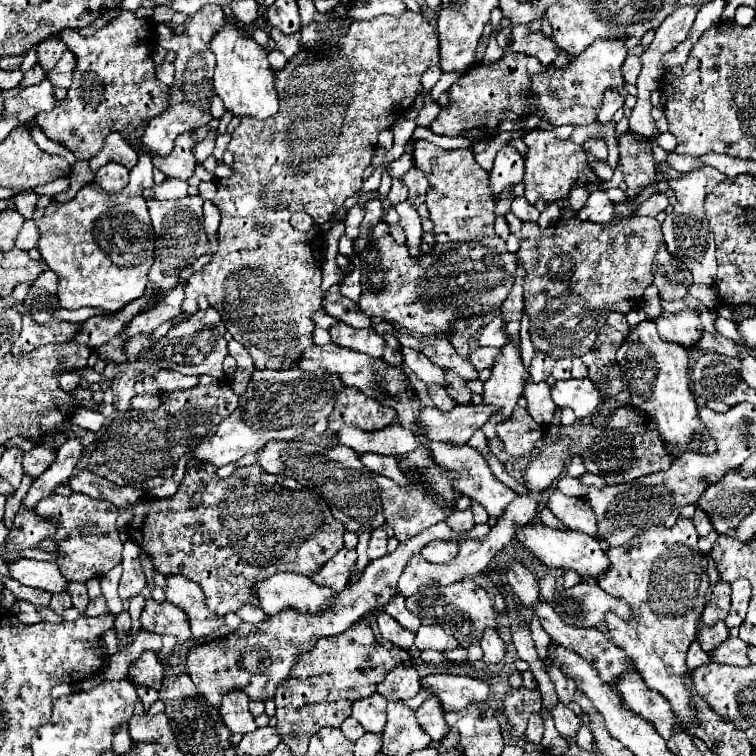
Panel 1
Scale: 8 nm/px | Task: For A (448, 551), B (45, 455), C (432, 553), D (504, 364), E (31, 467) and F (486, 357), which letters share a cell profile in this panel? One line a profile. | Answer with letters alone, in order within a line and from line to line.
A C
B E
D
F

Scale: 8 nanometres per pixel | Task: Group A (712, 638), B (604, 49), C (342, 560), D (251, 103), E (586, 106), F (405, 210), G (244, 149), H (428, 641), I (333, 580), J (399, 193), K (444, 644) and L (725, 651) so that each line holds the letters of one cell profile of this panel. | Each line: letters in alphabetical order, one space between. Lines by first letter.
A
B E
C I
D
F
G
H K
J
L

